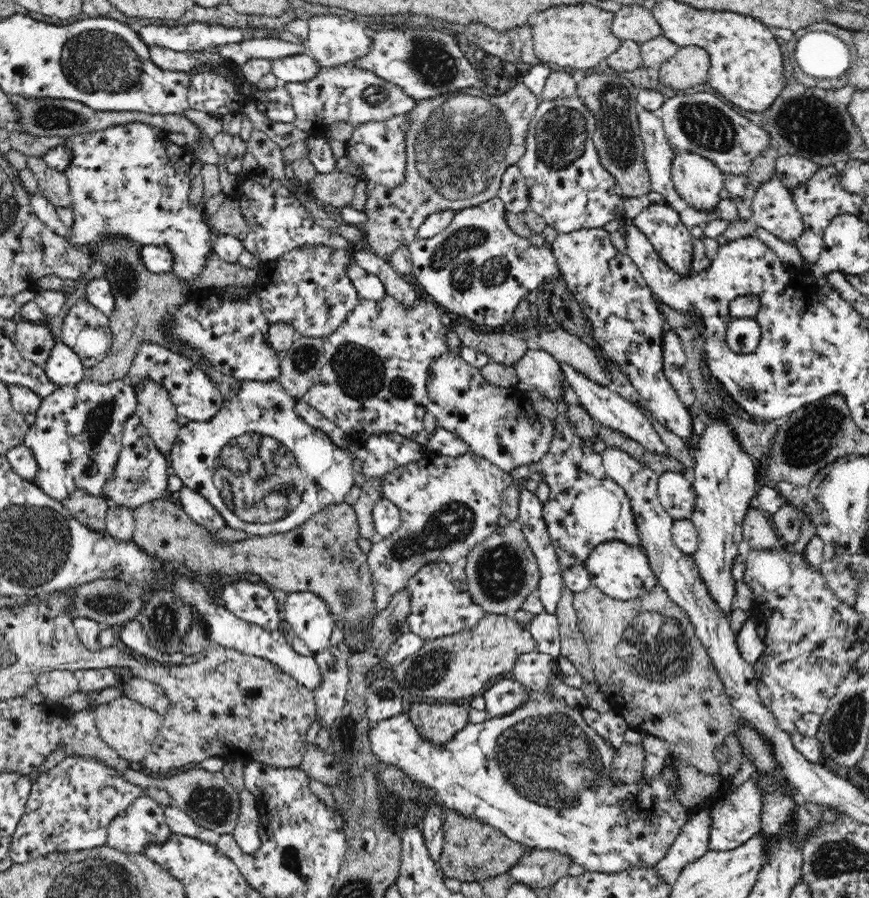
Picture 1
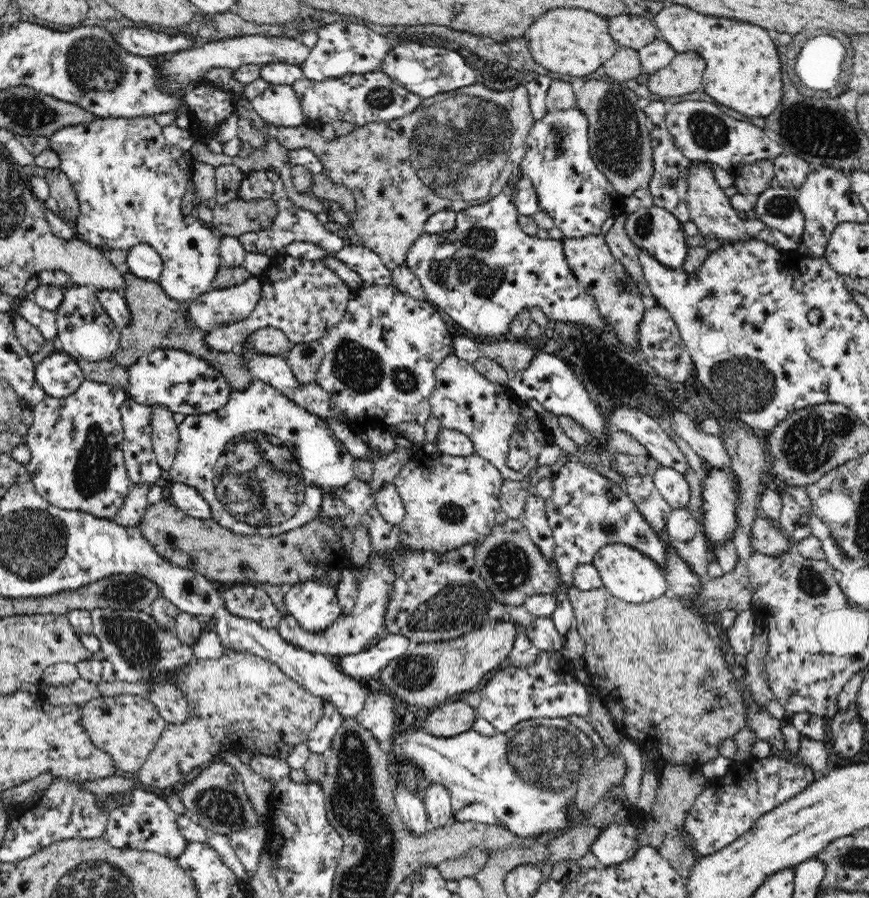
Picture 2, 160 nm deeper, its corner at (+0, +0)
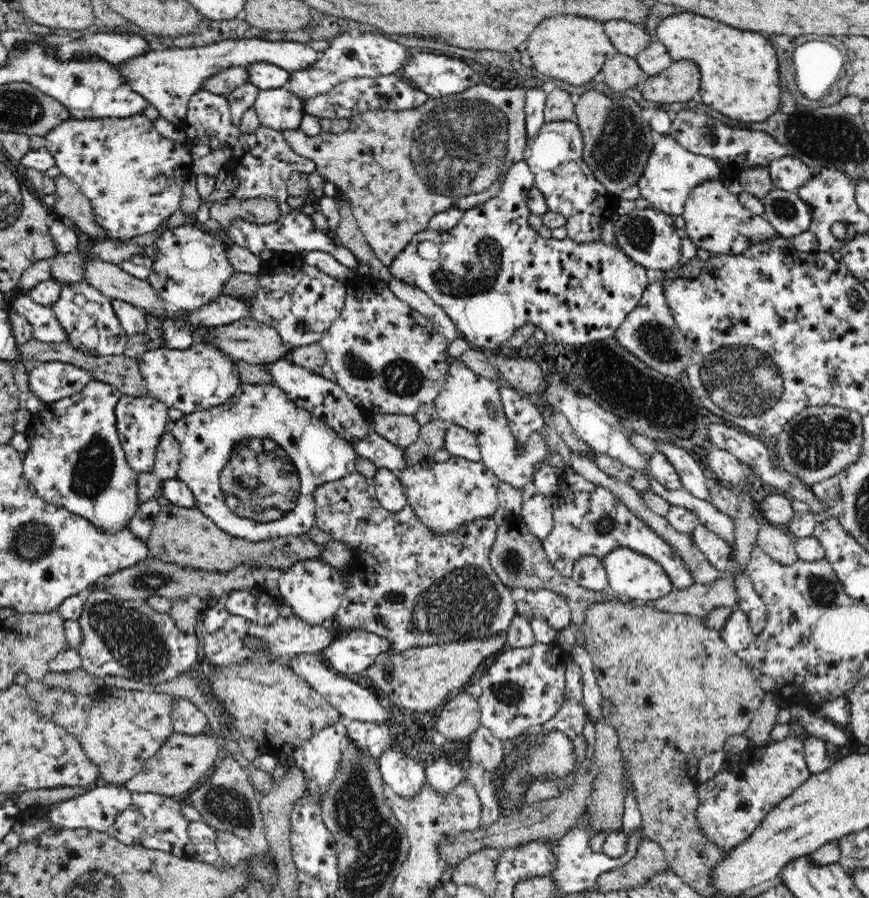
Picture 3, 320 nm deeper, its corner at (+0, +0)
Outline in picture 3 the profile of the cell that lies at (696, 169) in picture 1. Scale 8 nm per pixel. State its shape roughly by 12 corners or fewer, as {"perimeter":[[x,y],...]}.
{"perimeter":[[723,181],[686,198],[682,234],[710,254],[742,254],[776,234]]}

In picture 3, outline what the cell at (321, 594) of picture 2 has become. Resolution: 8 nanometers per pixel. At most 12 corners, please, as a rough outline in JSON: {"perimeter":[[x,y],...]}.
{"perimeter":[[320,556],[280,570],[282,602],[309,625],[331,621],[342,569]]}

